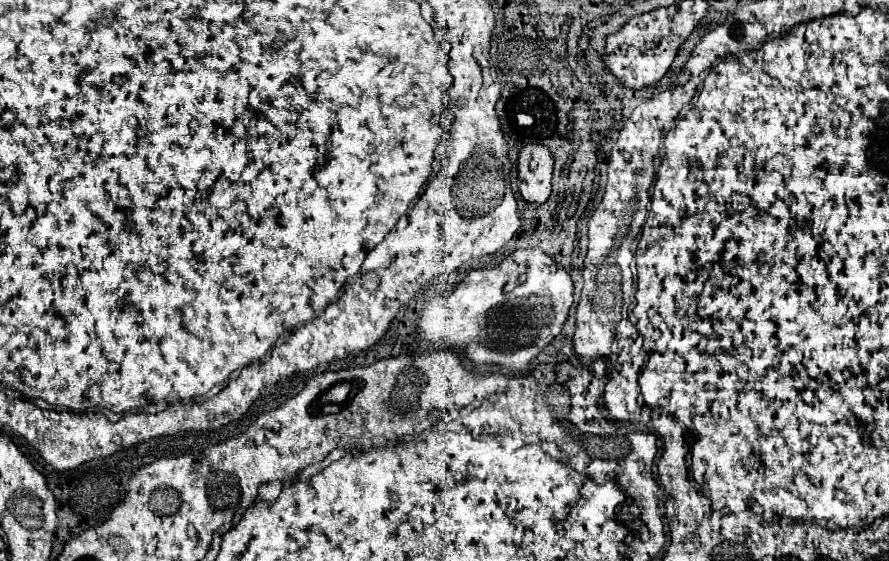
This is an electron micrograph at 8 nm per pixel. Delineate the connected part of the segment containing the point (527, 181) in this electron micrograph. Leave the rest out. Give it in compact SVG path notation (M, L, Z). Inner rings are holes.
M530 143L518 153L518 189L526 201L544 203L552 191L552 153L548 147Z

